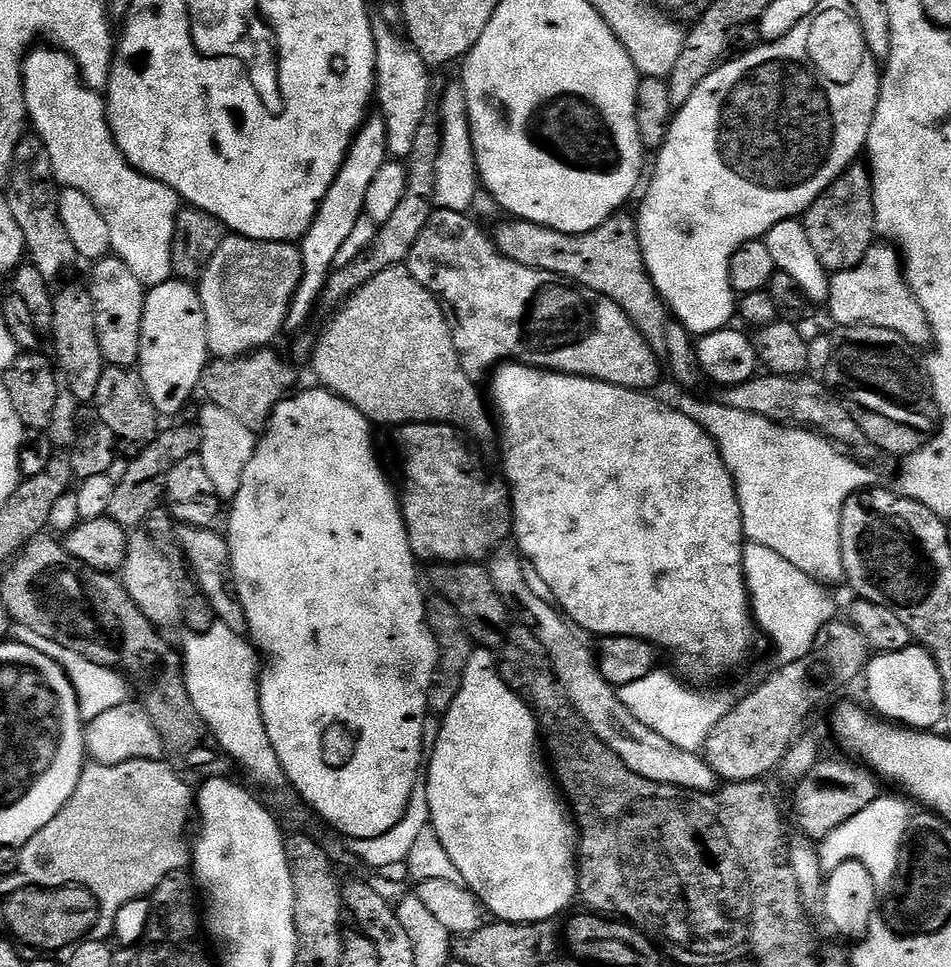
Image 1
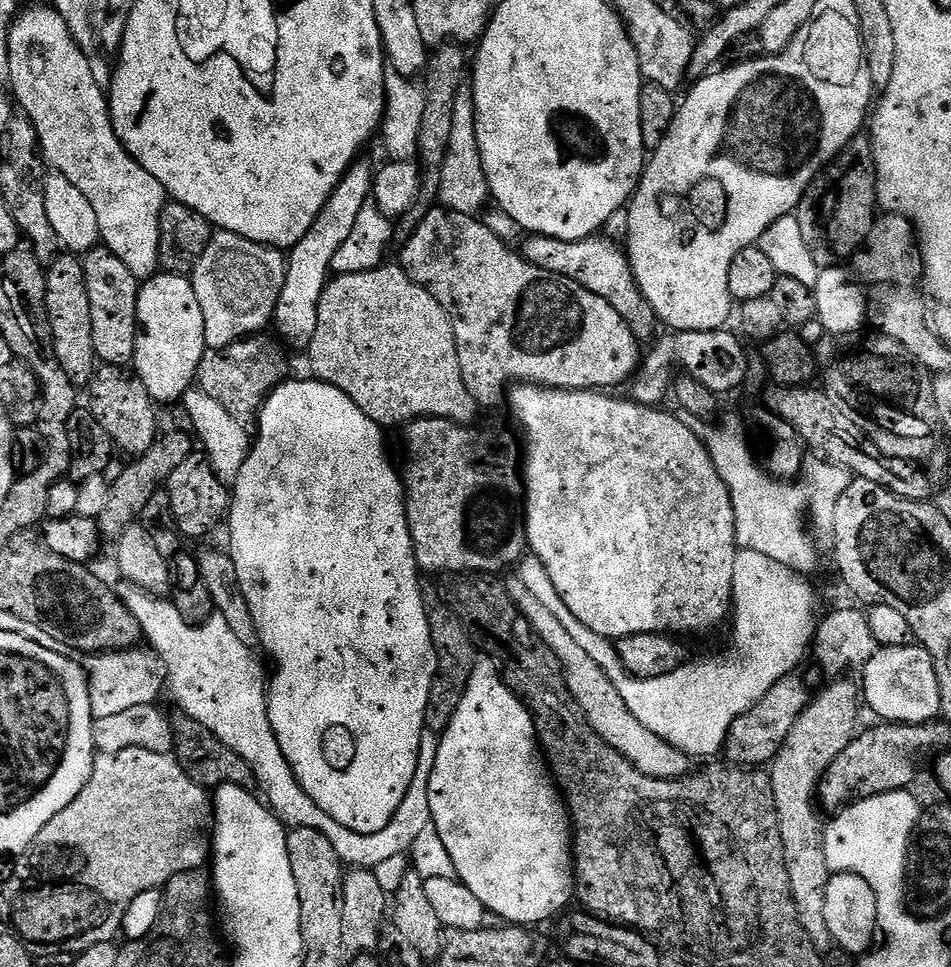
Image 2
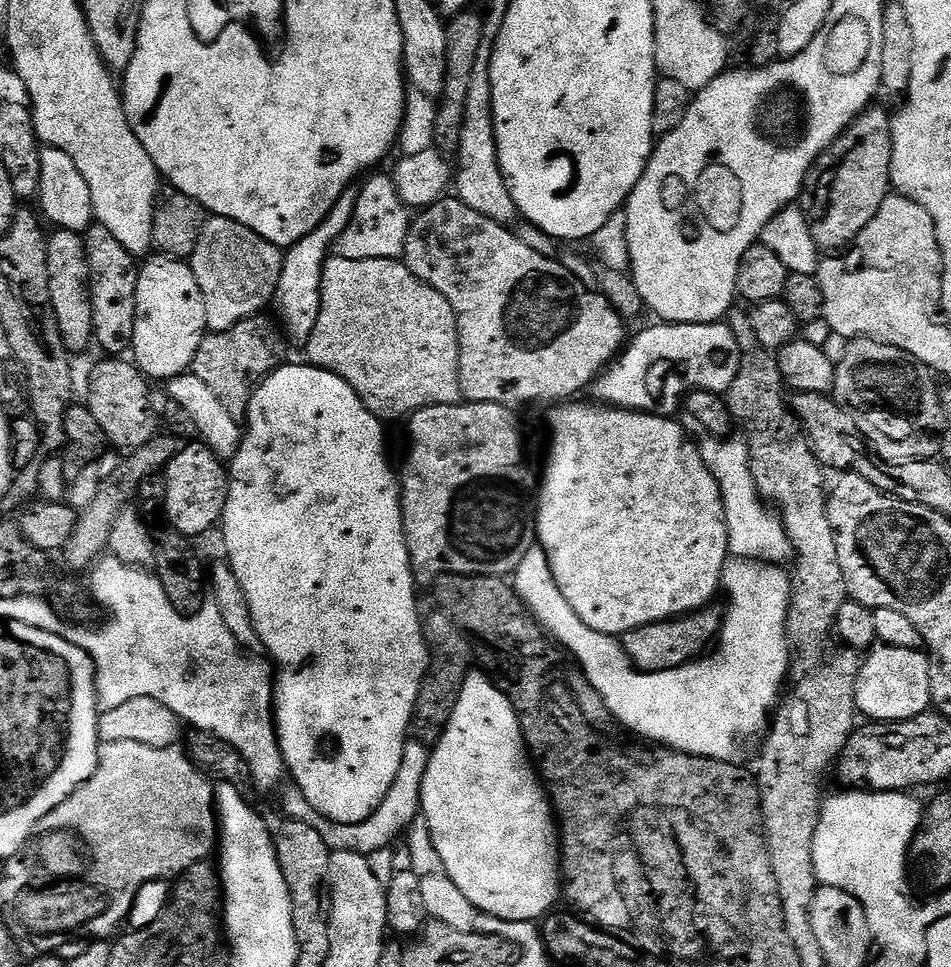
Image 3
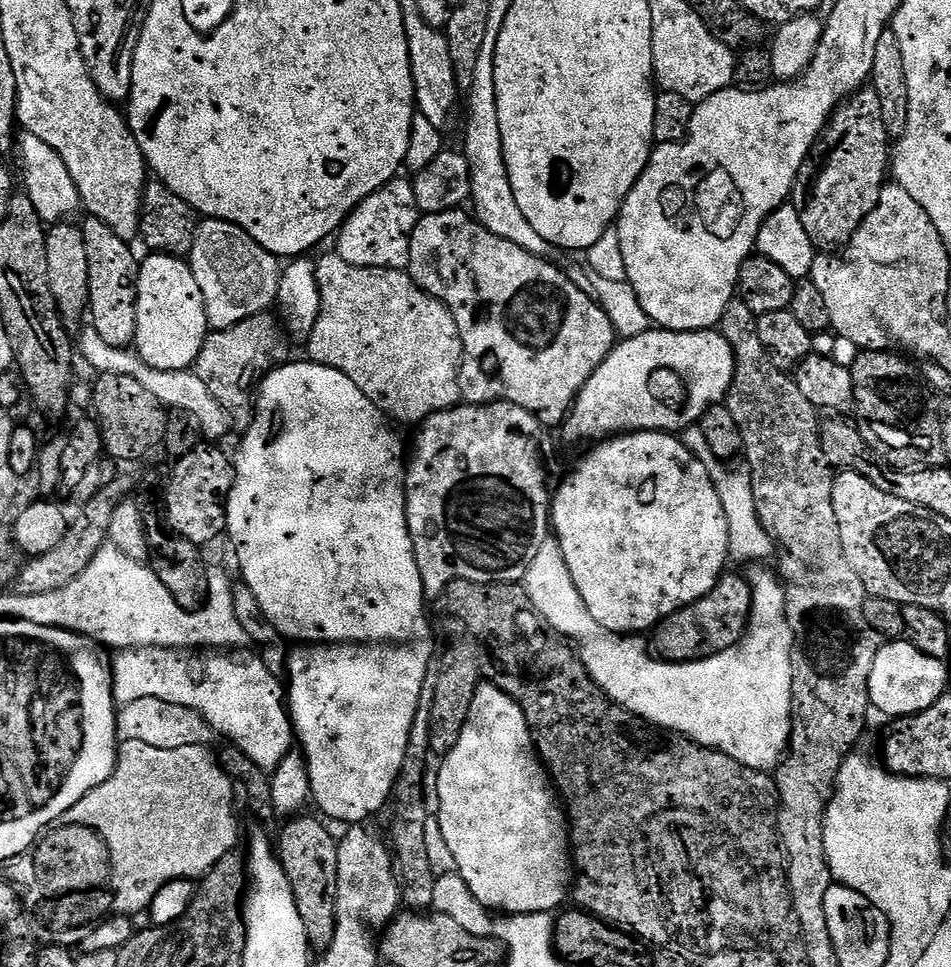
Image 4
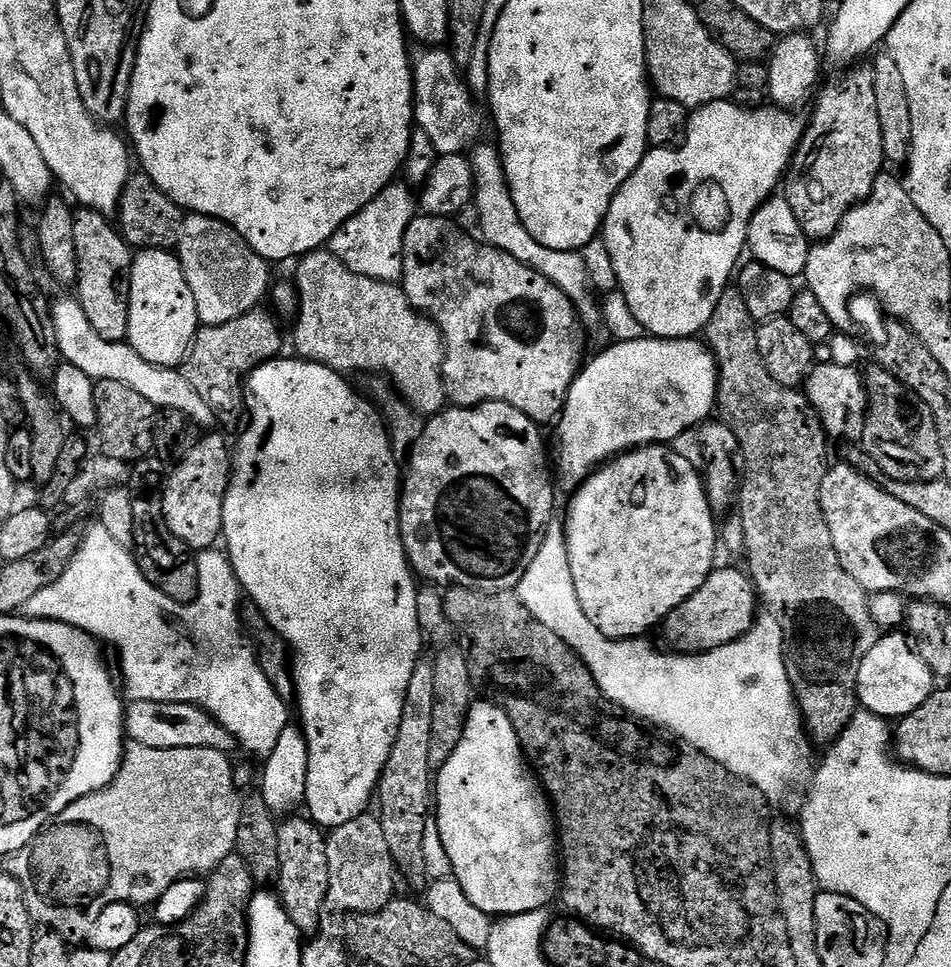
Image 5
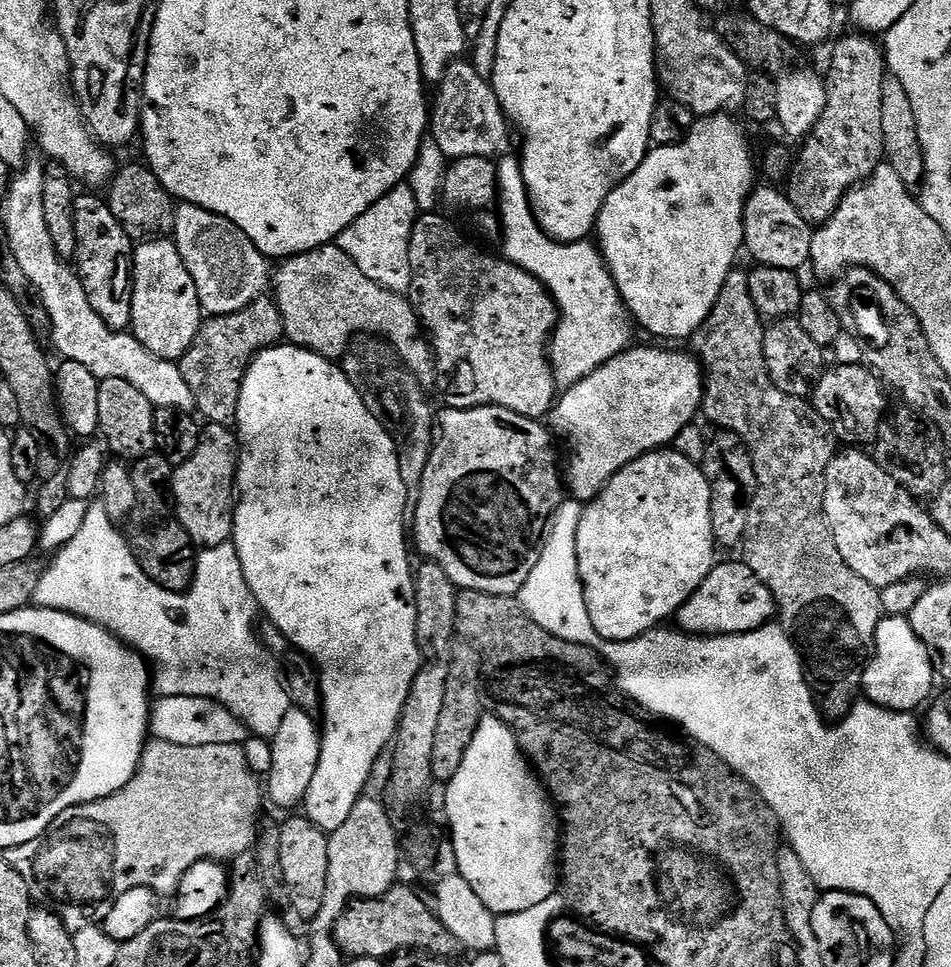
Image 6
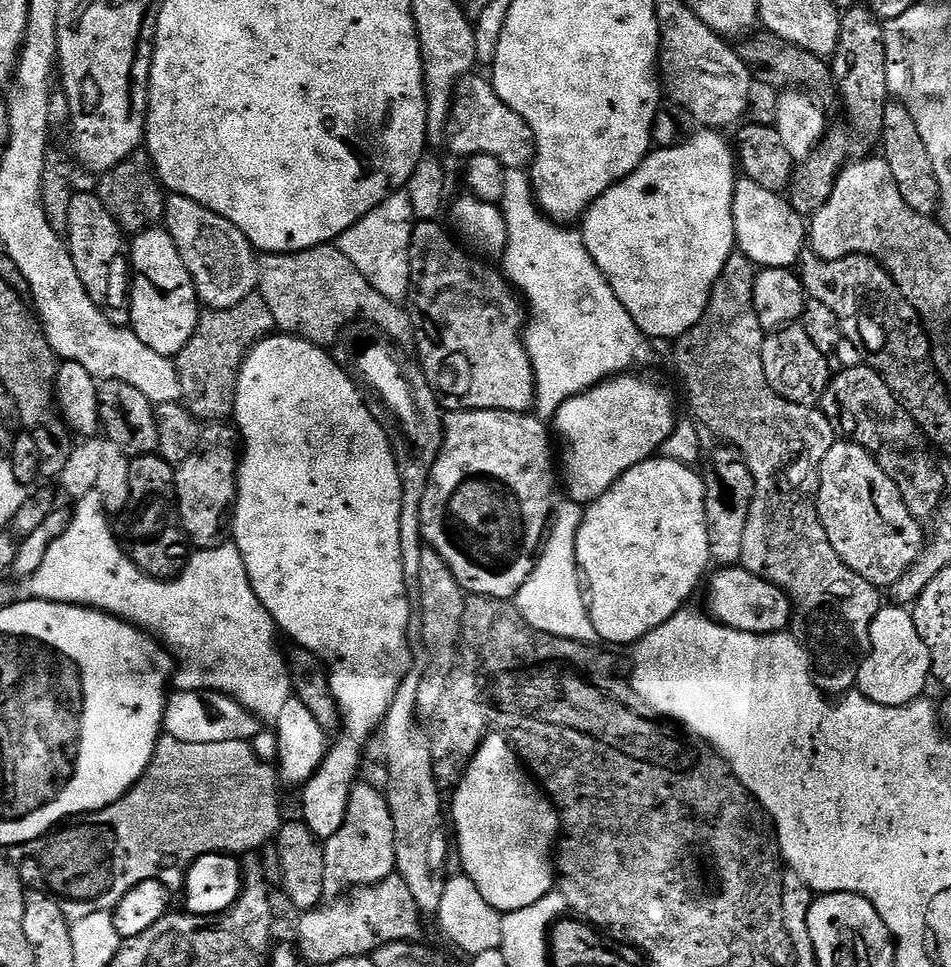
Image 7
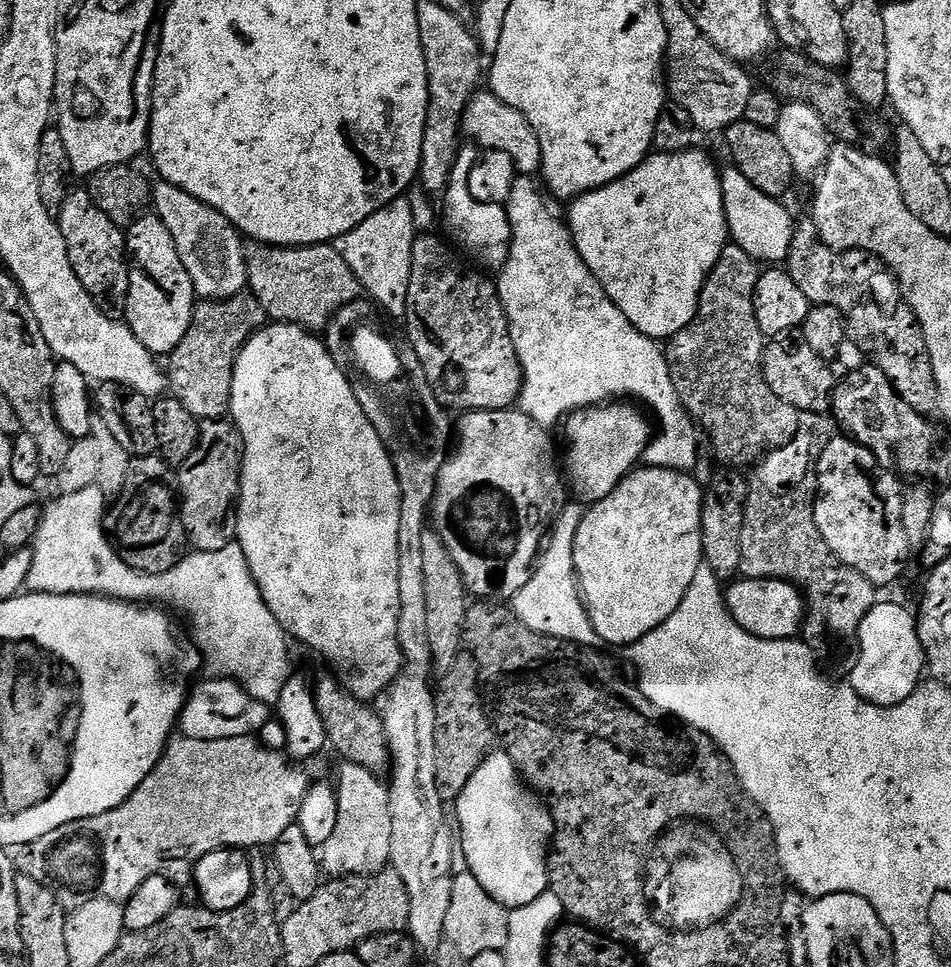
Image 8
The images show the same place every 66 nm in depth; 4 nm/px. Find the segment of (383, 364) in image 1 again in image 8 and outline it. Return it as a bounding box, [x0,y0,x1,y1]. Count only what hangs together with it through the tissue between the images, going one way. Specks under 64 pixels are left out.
[245,243,362,334]

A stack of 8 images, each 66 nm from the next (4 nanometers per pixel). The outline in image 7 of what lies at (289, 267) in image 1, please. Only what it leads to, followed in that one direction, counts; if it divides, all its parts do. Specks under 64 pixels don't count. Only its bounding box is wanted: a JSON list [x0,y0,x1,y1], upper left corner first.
[164,195,260,308]

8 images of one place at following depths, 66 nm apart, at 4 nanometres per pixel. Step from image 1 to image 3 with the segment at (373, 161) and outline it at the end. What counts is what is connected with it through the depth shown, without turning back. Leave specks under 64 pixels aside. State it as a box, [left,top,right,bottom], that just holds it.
[274,191,356,346]

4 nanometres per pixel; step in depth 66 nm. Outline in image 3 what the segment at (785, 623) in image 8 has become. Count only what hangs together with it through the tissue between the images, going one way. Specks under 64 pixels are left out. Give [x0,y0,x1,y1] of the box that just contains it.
[622,606,725,671]

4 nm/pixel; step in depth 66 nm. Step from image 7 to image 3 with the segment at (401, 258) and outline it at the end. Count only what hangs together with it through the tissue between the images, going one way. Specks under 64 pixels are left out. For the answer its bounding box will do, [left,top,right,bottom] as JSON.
[334,175,410,260]

